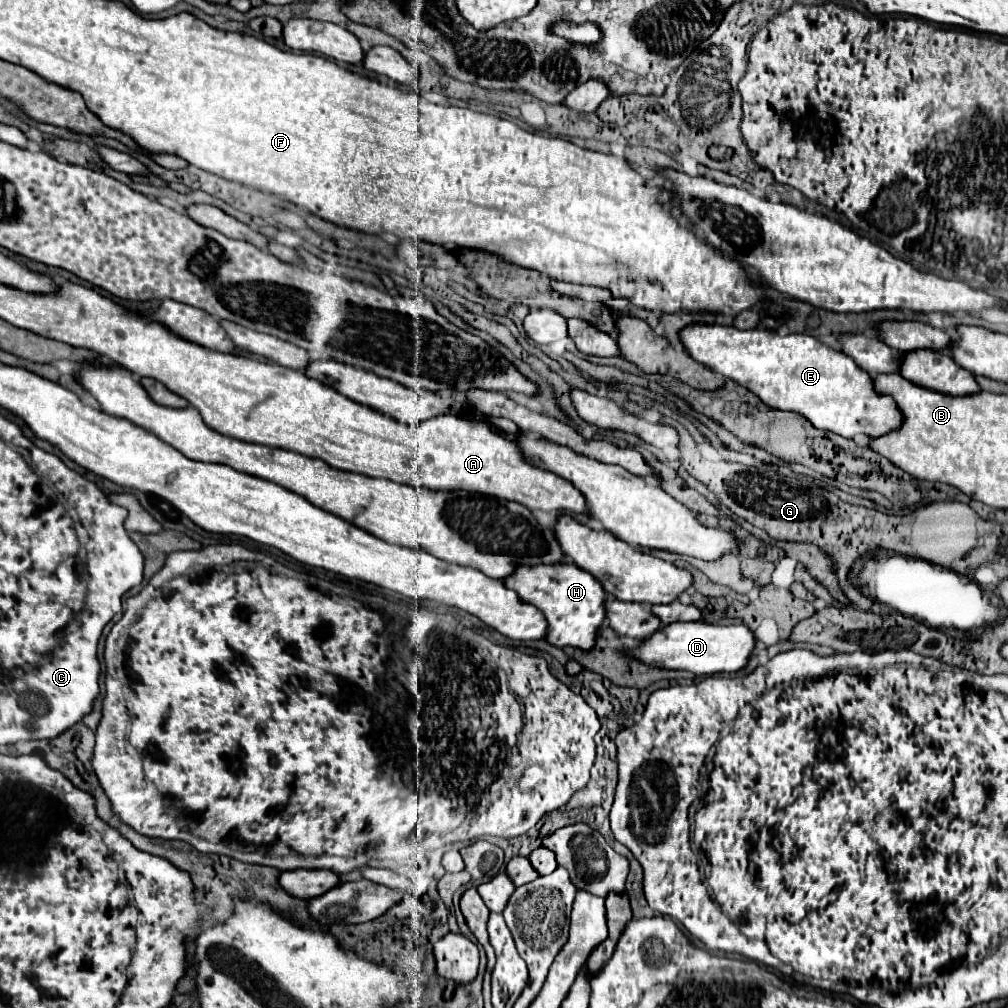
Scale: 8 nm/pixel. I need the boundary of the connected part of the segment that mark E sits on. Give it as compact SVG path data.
M691 323L679 331L679 339L697 363L743 385L773 409L805 415L817 429L851 439L859 433L879 437L901 423L895 401L877 395L873 391L873 379L861 371L851 357L809 335L781 335L773 329L759 327L741 331L733 325Z

